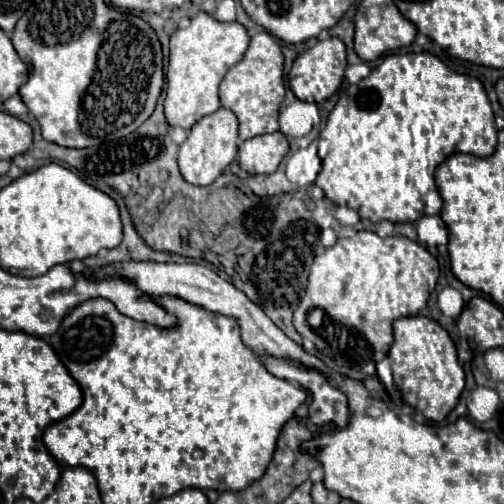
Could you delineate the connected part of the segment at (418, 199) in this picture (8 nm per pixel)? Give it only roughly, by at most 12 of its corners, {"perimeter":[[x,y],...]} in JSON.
{"perimeter":[[387,55],[319,135],[315,183],[379,223],[443,207],[433,173],[489,157],[479,79]]}

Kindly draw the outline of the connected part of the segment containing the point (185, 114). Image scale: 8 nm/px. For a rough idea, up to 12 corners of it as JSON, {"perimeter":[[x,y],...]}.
{"perimeter":[[197,13],[169,41],[165,119],[191,129],[249,35]]}

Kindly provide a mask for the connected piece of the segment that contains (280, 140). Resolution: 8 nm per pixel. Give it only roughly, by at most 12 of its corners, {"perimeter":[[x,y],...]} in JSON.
{"perimeter":[[283,133],[241,141],[239,167],[275,173],[289,151]]}

